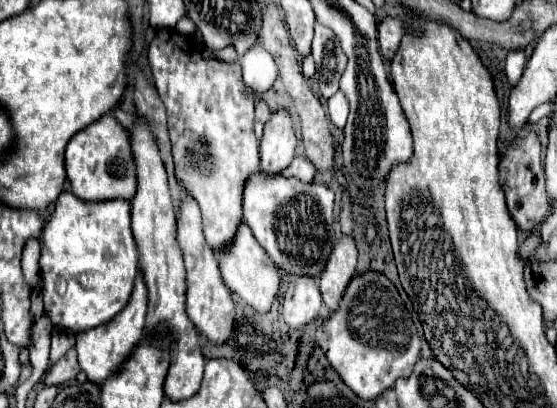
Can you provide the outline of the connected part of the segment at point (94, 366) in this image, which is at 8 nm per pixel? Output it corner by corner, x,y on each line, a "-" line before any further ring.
138,270
136,280
134,280
134,290
132,290
128,304
110,322
76,336
78,364
86,372
90,382
96,382
100,386
110,376
110,372
116,372
120,368
120,364
134,350
134,346
140,342
140,338
144,334
146,312
148,312
148,288
146,288
146,280
144,280
142,270

